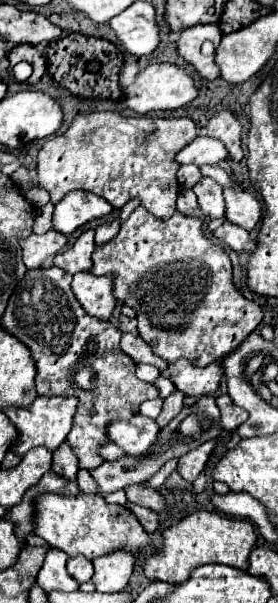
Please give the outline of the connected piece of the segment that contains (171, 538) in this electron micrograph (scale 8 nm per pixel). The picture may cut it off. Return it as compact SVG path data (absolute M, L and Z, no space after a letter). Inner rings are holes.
M198 511L164 531L164 551L144 563L144 573L150 579L160 579L178 585L184 583L196 567L208 563L248 569L248 555L256 539L256 527L246 519L230 519L214 511Z

